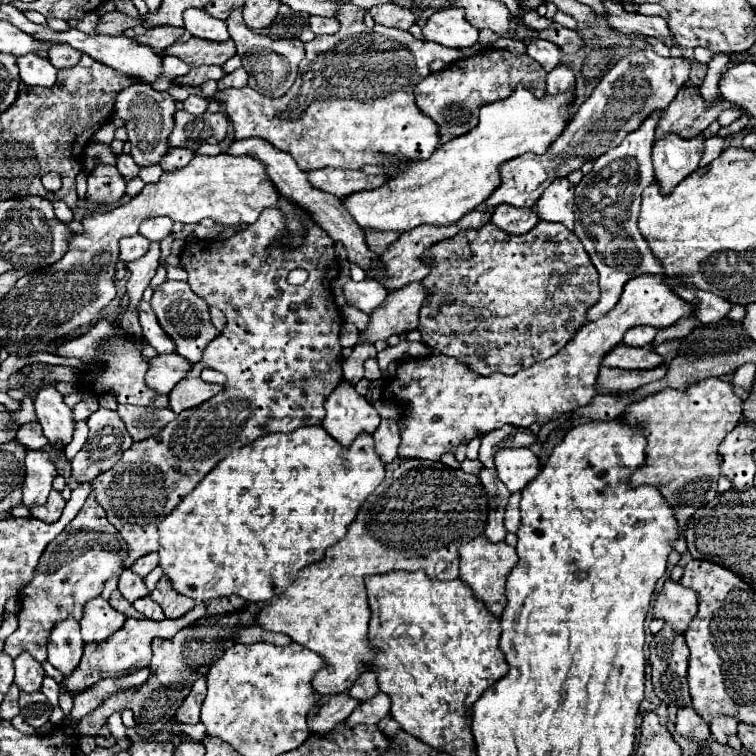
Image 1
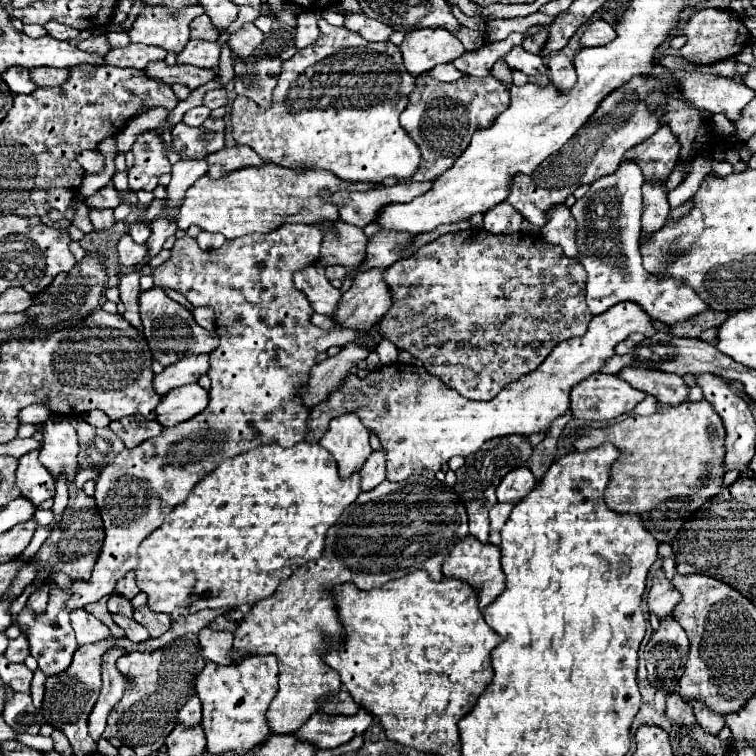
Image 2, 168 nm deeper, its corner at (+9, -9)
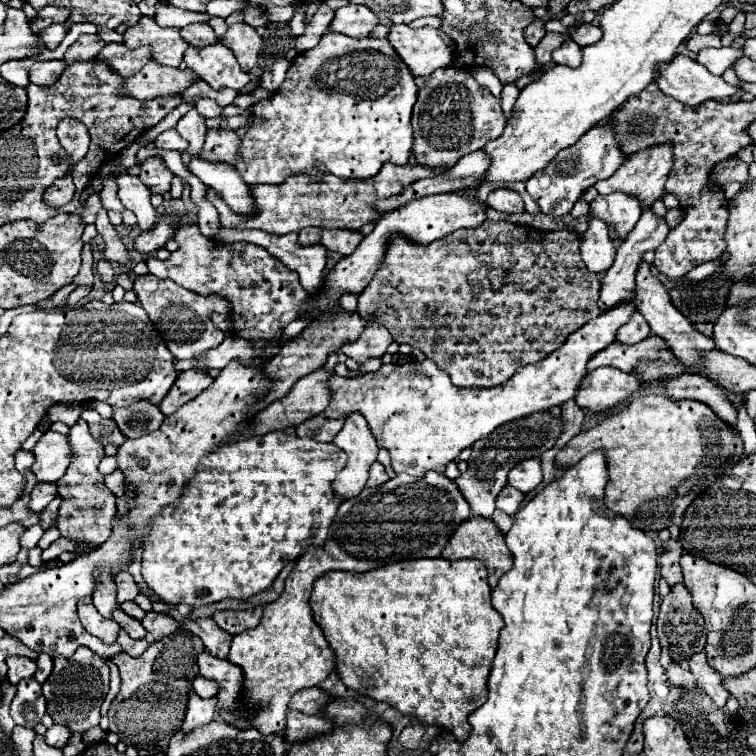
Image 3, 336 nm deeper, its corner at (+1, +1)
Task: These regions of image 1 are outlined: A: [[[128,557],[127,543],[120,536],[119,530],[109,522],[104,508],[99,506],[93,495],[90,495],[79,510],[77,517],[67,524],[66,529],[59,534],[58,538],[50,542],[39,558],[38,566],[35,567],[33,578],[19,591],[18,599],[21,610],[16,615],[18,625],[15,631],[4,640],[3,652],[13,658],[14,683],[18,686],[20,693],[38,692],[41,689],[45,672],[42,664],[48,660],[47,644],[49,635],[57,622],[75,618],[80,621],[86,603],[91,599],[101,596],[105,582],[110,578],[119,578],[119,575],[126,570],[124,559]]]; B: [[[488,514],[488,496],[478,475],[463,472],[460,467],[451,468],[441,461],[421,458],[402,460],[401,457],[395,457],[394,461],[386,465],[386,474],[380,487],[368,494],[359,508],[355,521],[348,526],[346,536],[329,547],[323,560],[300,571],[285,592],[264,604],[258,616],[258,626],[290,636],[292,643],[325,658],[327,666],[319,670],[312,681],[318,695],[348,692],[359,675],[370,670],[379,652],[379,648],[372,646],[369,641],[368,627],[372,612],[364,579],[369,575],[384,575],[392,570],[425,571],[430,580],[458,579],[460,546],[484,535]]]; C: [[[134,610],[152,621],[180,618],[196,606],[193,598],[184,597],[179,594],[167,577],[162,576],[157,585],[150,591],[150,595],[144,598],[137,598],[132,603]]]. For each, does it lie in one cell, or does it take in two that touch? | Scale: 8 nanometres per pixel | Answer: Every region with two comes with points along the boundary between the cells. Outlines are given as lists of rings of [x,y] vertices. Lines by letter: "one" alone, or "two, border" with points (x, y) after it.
A: two, border (14, 659), (20, 653), (26, 651), (40, 663)
B: one
C: two, border (150, 595), (159, 606), (166, 617)

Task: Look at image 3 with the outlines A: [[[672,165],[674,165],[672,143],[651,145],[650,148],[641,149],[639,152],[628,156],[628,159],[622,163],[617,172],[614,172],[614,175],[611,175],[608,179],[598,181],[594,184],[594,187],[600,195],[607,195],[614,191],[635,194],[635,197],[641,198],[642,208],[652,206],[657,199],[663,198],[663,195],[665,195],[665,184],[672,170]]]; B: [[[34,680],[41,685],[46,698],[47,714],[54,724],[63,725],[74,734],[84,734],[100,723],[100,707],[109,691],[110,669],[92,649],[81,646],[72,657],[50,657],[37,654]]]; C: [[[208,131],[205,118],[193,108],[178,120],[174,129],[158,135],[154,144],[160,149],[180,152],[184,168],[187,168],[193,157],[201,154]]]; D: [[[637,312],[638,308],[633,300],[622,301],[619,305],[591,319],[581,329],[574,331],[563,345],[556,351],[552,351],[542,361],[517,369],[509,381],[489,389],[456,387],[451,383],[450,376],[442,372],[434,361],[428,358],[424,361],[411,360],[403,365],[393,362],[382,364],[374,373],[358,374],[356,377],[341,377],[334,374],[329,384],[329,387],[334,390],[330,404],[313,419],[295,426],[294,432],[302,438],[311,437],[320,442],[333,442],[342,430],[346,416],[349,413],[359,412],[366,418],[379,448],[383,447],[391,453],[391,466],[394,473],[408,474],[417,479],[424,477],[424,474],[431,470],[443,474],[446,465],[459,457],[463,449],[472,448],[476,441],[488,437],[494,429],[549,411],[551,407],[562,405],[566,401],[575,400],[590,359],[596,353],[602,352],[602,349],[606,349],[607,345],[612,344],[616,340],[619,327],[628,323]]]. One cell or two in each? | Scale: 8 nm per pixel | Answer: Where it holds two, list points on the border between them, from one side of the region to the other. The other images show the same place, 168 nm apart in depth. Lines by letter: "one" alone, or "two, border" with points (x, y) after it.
A: one
B: two, border (53, 658), (52, 670), (41, 686)
C: two, border (175, 127), (175, 130), (186, 142), (183, 153)
D: one

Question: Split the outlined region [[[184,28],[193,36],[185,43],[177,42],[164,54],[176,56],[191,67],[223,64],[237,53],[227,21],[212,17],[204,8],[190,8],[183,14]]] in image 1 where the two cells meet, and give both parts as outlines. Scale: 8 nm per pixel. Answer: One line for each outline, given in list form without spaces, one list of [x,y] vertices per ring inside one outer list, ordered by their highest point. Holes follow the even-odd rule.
[[[190,8],[183,14],[184,28],[204,41],[222,42],[230,38],[227,21],[212,17],[204,8]]]
[[[192,36],[185,43],[177,42],[166,48],[164,54],[176,56],[191,67],[223,64],[237,53],[234,40],[231,37],[222,42],[204,41],[204,38]]]

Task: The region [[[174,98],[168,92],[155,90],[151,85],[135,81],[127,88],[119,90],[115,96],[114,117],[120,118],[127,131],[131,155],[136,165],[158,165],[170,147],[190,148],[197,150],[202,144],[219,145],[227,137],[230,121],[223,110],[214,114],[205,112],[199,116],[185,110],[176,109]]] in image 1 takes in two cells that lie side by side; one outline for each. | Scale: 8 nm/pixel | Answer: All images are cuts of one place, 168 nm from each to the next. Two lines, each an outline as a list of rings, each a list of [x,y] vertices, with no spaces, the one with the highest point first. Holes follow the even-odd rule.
[[[135,81],[127,88],[119,90],[115,96],[114,117],[120,118],[127,131],[131,155],[136,165],[158,165],[160,158],[164,157],[170,149],[168,137],[174,126],[174,114],[176,112],[174,98],[168,92],[155,90],[151,85],[141,81]]]
[[[176,109],[174,126],[168,137],[169,147],[197,150],[202,144],[219,145],[227,137],[230,121],[223,110],[199,116]]]

